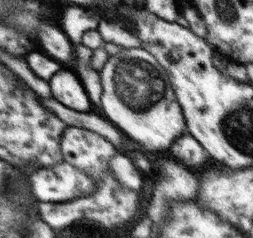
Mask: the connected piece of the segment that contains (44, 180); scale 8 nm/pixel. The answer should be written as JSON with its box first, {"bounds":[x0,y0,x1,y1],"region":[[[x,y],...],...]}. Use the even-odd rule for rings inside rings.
{"bounds":[27,161,97,202],"region":[[[66,161],[41,167],[27,179],[35,200],[40,202],[66,202],[97,189],[97,182],[89,174]]]}

